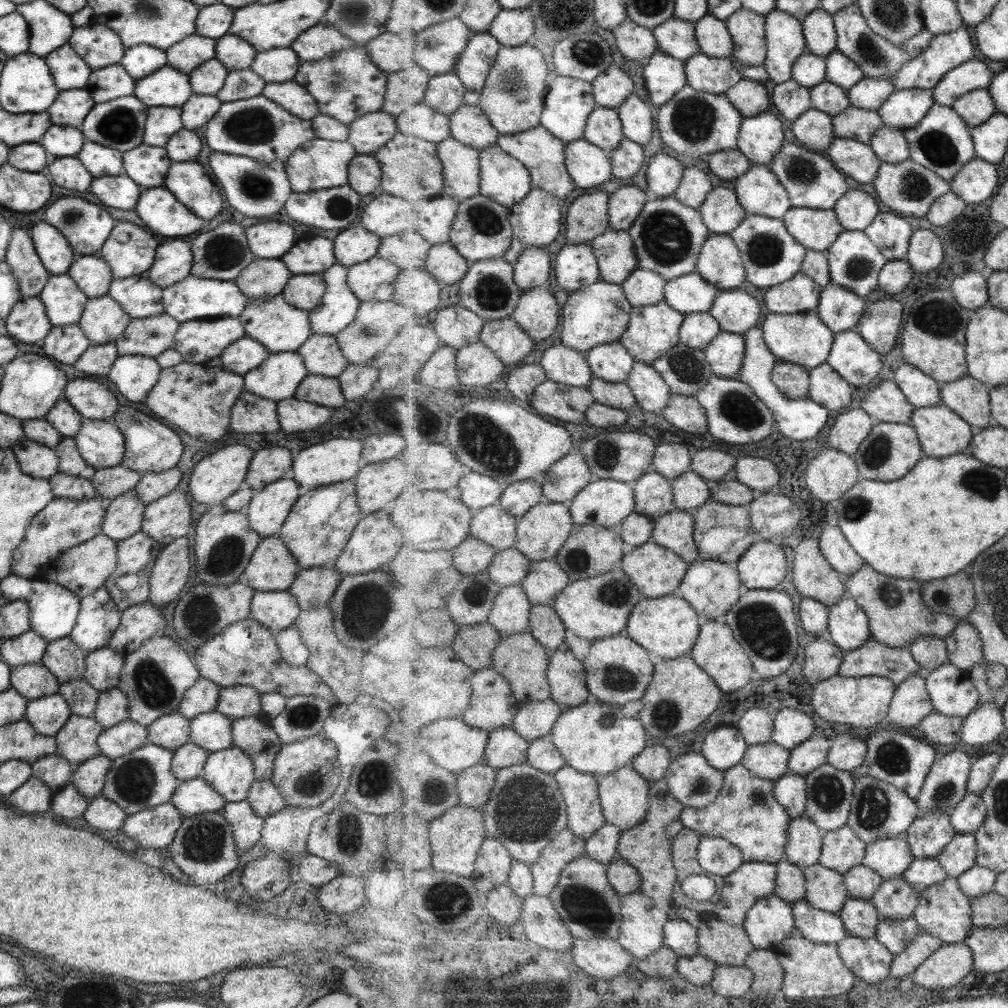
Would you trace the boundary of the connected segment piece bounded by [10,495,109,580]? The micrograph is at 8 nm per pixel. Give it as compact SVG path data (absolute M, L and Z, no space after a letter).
M96 495L87 502L71 500L70 498L53 497L30 520L24 532L24 537L15 546L15 552L11 552L11 575L21 578L38 580L37 571L41 566L49 564L61 553L93 538L100 533L104 508L109 500Z

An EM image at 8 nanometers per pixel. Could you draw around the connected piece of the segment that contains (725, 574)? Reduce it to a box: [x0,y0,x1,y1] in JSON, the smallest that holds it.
[678,559,744,623]

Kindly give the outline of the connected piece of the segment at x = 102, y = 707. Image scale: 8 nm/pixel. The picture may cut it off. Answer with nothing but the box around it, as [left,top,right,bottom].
[93,687,128,730]

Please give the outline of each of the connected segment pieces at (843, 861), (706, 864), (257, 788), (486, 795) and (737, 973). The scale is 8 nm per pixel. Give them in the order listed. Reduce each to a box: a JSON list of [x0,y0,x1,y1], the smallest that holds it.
[[820,825,867,876],[698,835,744,878],[246,779,285,819],[458,764,498,809],[713,965,754,997]]

